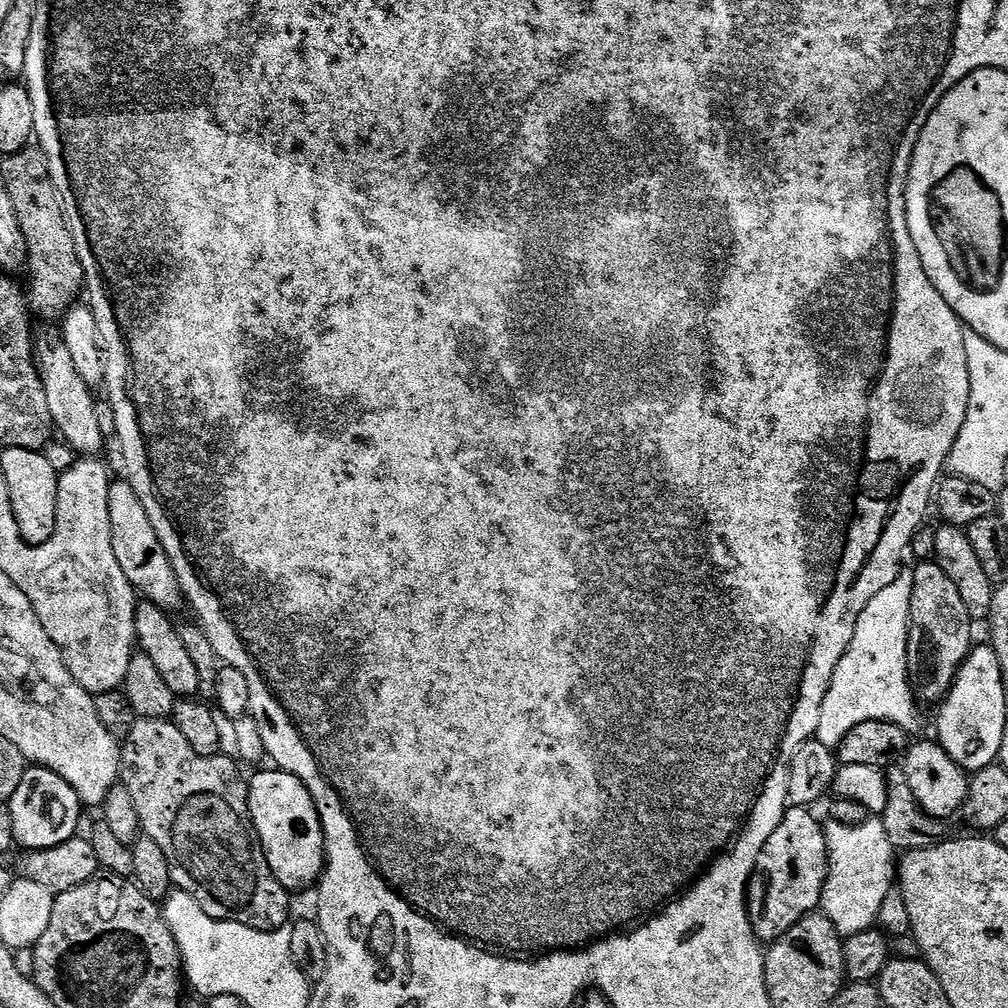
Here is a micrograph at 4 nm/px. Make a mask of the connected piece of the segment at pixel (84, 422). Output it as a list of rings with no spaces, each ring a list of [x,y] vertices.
[[[59,331],[44,332],[35,337],[34,340],[34,363],[40,374],[40,381],[46,390],[46,406],[50,406],[50,418],[58,433],[59,439],[63,441],[71,451],[76,454],[96,454],[104,444],[104,428],[100,425],[100,416],[96,413],[96,400],[90,391],[88,384],[82,382],[82,376],[74,367],[74,361],[70,358],[70,350],[66,350],[66,342]]]

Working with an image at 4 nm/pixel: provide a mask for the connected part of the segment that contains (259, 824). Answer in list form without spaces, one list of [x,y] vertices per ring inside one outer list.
[[[271,770],[260,772],[256,777],[251,777],[248,785],[248,812],[252,815],[252,826],[256,829],[256,838],[264,849],[264,856],[268,860],[274,878],[283,888],[308,888],[317,883],[321,872],[324,871],[324,830],[325,825],[320,819],[316,803],[310,798],[310,790],[294,774]]]

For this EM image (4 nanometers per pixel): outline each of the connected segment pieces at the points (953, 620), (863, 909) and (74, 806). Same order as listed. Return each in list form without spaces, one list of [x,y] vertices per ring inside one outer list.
[[[920,562],[911,569],[912,597],[910,598],[910,614],[912,615],[908,629],[908,674],[914,685],[914,692],[921,701],[943,701],[952,689],[964,659],[974,647],[972,641],[973,621],[968,618],[966,606],[962,606],[962,597],[958,595],[958,586],[946,578],[946,574],[935,562]]]
[[[869,818],[862,824],[824,824],[824,837],[828,843],[828,877],[824,883],[824,893],[820,899],[820,908],[825,916],[834,922],[841,937],[847,938],[859,932],[869,931],[880,916],[884,903],[888,900],[888,891],[894,888],[894,849],[890,838],[886,838],[884,821]]]
[[[29,767],[6,807],[12,819],[12,839],[17,845],[21,844],[21,849],[58,846],[77,835],[82,813],[80,799],[65,780],[49,768]]]

